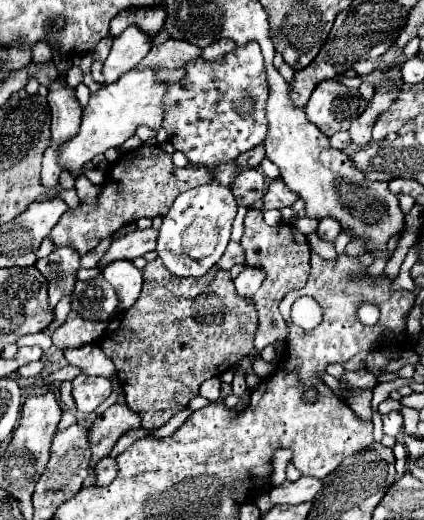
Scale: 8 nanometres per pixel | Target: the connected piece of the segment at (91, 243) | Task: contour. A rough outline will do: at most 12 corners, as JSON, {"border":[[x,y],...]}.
{"border":[[158,146],[110,164],[98,206],[68,210],[50,230],[54,246],[84,256],[144,216],[164,216],[178,194],[216,174],[176,168]]}

